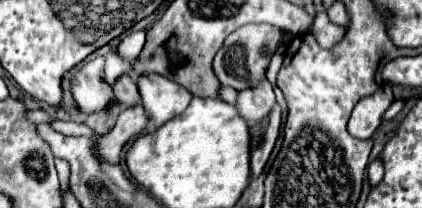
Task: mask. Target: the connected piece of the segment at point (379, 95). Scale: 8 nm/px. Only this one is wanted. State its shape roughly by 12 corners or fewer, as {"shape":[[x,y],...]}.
{"shape":[[380,87],[352,109],[348,131],[370,139],[382,113],[394,101],[392,89]]}

